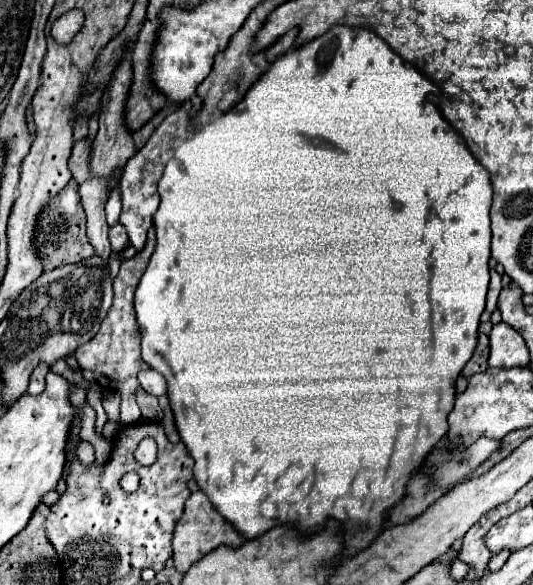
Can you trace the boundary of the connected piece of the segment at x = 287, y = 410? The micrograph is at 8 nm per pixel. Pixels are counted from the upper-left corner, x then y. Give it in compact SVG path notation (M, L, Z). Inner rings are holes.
M333 26L333 30L327 34L273 62L269 74L255 82L249 88L249 94L245 94L245 98L233 110L203 126L175 150L173 160L167 164L159 180L161 204L153 214L157 246L135 290L133 302L139 326L137 332L141 334L141 354L143 360L167 380L167 396L175 416L175 428L189 456L195 460L193 478L199 490L207 494L207 498L213 502L213 508L227 522L231 522L245 540L253 540L281 524L295 524L301 532L305 532L305 536L311 536L323 530L327 520L333 518L347 528L343 530L345 548L339 554L341 560L357 556L361 550L375 542L385 524L385 514L403 500L411 474L421 468L427 454L449 430L447 416L455 402L455 380L473 356L477 346L479 318L486 305L489 286L487 262L491 246L489 206L493 190L489 188L489 174L477 166L477 160L471 156L465 140L449 126L449 122L445 122L445 118L441 118L433 98L437 98L437 86L413 70L413 66L395 54L387 42L377 38L377 34L365 28ZM365 114L369 114L369 118L377 118L377 128L387 128L385 154L345 150L341 142L333 142L337 134L345 134L345 130L353 126L353 118L361 122ZM329 154L337 154L337 162L325 162L323 176L317 176L317 184L331 186L329 212L361 242L361 246L365 246L365 270L361 270L361 282L365 282L365 286L357 286L357 294L373 294L373 314L369 314L373 322L369 322L369 330L377 330L377 322L381 322L381 318L385 318L381 326L385 326L385 330L393 330L393 342L389 342L389 346L385 346L385 338L381 338L381 346L365 354L365 378L361 378L361 398L365 398L365 410L341 410L341 406L345 406L345 402L341 402L341 398L345 398L345 374L341 374L341 370L329 370L329 374L325 374L325 390L321 390L321 386L313 386L313 370L301 370L301 366L293 362L293 354L289 354L289 322L293 322L293 318L297 318L305 306L333 306L333 286L337 286L337 282L329 278L329 266L325 266L325 278L321 278L321 274L305 274L305 262L297 258L297 250L293 250L293 238L289 238L289 234L281 234L281 194L285 194L281 186L285 186L285 182L293 186L293 178L309 178L309 174L313 174L309 166L301 166L305 158L317 160ZM265 174L285 174L285 178L265 178ZM369 518L371 530L355 530L367 526Z

